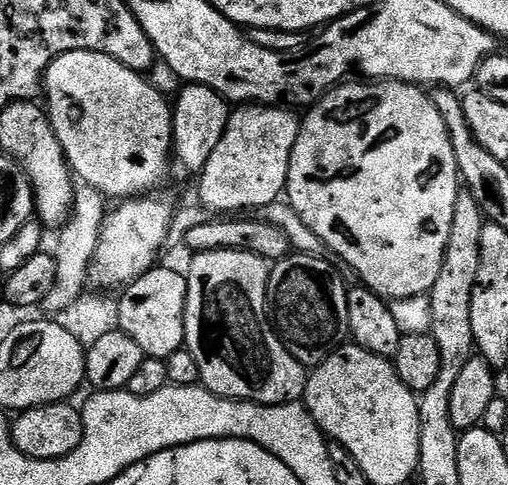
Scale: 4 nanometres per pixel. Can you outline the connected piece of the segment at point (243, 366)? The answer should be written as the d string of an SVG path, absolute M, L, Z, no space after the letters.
M212 250L202 254L193 254L189 270L187 269L187 304L185 305L185 344L184 349L195 356L195 364L199 364L199 376L201 377L200 385L206 390L217 394L220 398L231 398L239 402L256 402L258 406L284 406L287 402L301 402L305 396L305 384L307 381L306 367L302 366L291 352L287 352L285 345L281 343L280 336L273 329L273 323L269 320L269 312L265 305L267 296L267 284L269 283L270 263L264 258L255 256L251 252L242 250Z

